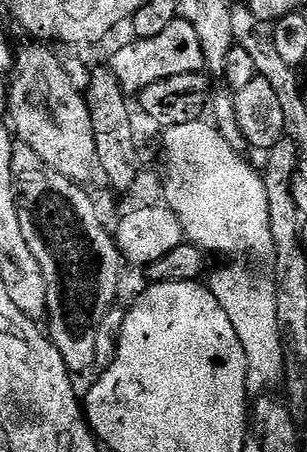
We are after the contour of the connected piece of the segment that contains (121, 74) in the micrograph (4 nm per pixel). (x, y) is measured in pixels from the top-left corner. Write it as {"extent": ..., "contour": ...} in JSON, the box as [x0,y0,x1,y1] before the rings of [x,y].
{"extent":[108,19,206,95],"contour":[[[183,19],[168,23],[166,30],[160,31],[160,35],[152,35],[152,39],[130,39],[127,45],[115,51],[108,65],[114,70],[122,92],[127,95],[143,93],[152,87],[152,83],[160,83],[160,79],[172,79],[172,75],[202,73],[206,69],[200,38],[192,24]]]}

